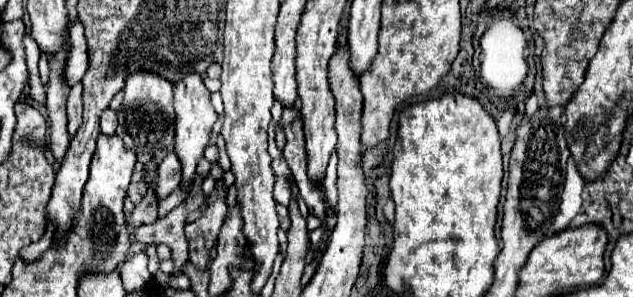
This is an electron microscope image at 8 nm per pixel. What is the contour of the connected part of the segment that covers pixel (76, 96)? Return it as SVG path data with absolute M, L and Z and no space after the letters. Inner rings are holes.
M76 83L68 95L68 133L74 137L82 125L82 83Z

